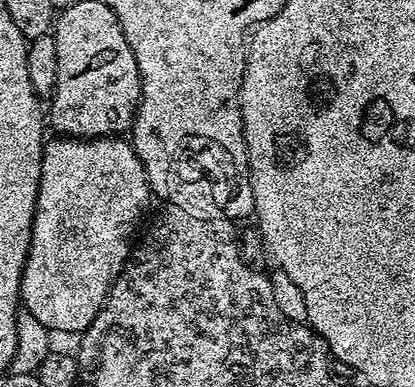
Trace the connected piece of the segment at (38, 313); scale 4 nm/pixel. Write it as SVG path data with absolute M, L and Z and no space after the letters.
M57 136L55 140L49 140L45 144L44 154L42 155L42 175L40 176L38 199L36 200L36 210L32 220L32 238L30 239L30 247L28 248L26 263L22 271L20 304L23 312L34 315L34 319L38 319L38 323L42 323L50 331L56 332L57 329L60 333L76 333L75 335L80 335L90 327L90 323L94 323L98 311L104 306L104 301L108 298L109 291L112 290L113 281L119 277L134 248L134 238L128 234L128 227L136 225L130 223L134 217L140 217L138 209L140 209L140 203L142 203L142 193L140 195L130 195L130 183L132 183L132 189L142 191L142 187L148 187L148 176L138 159L138 155L132 150L131 140L125 139L123 136L94 137L91 139Z

